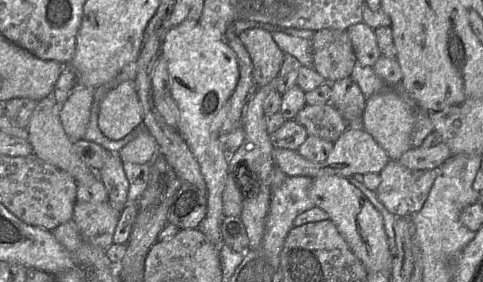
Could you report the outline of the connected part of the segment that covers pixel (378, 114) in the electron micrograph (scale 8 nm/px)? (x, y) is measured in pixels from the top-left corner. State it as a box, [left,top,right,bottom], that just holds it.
[362,88,416,161]

